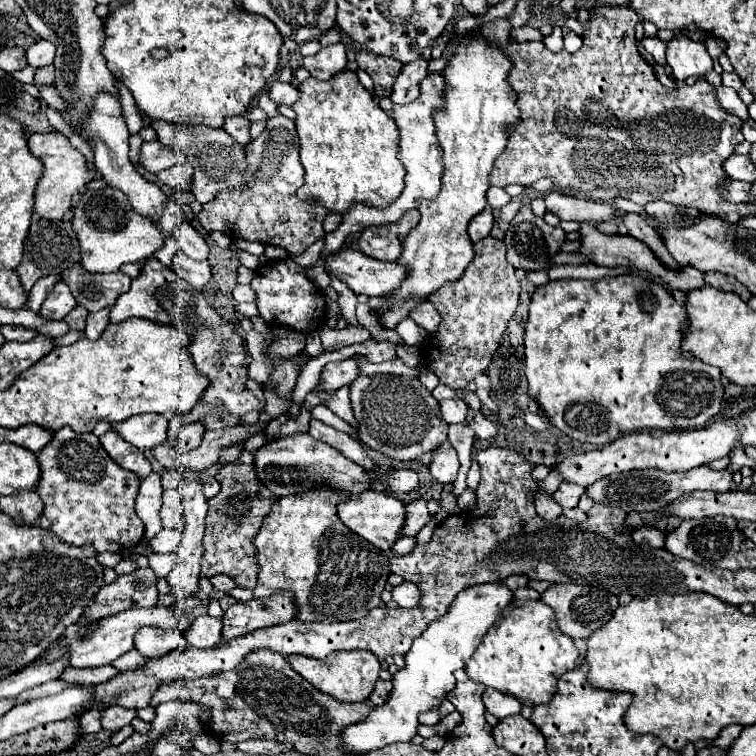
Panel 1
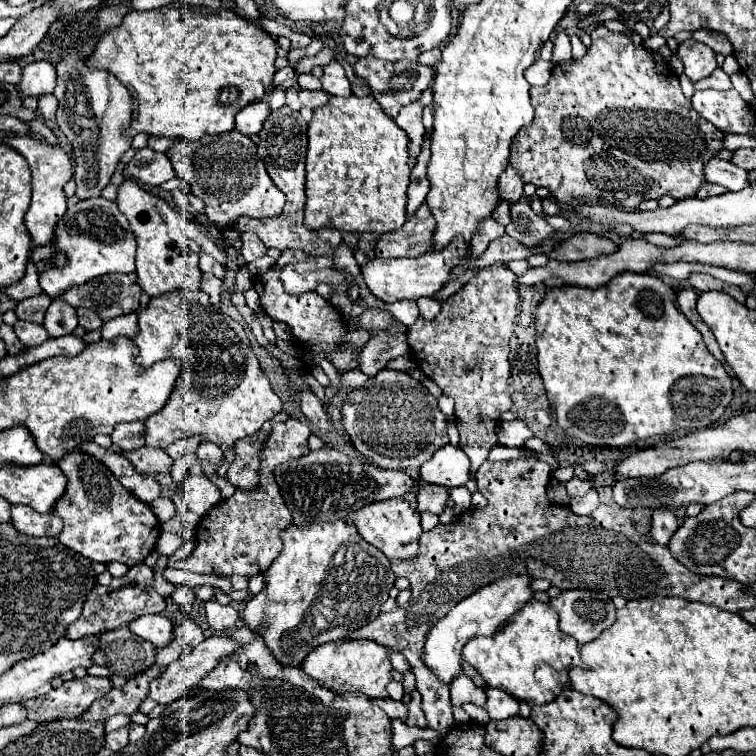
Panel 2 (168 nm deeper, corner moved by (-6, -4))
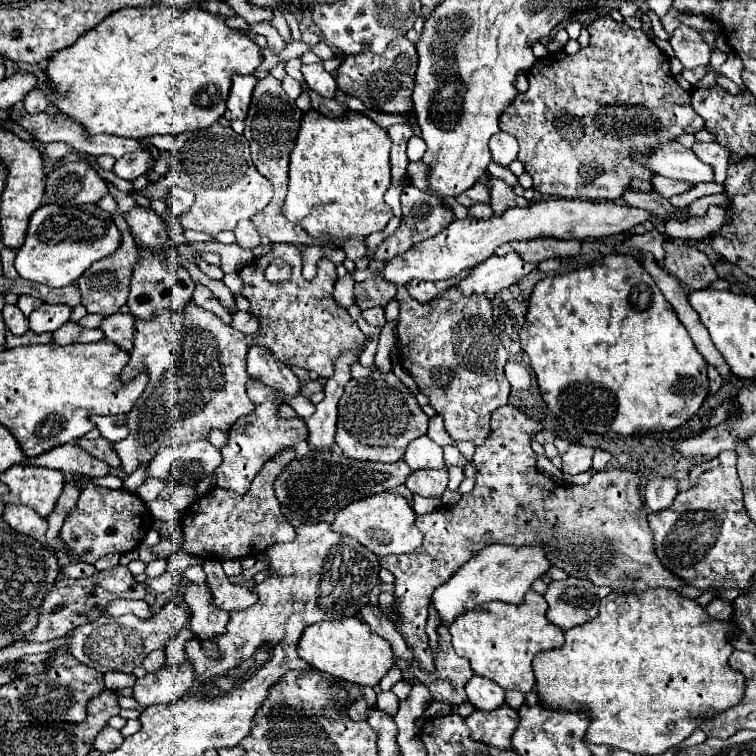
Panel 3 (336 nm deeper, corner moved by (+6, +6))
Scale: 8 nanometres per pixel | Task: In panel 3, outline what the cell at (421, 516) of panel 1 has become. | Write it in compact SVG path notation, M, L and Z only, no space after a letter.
M448 466L436 470L416 470L408 478L406 488L418 496L440 498L448 488Z

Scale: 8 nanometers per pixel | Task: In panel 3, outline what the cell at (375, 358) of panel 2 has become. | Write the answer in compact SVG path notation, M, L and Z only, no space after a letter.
M368 308L362 312L362 316L366 318L366 322L370 326L384 326L386 324L386 318L384 318L384 308Z

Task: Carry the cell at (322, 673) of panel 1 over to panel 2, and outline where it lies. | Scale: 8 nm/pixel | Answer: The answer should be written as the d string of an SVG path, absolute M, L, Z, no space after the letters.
M350 640L350 642L328 642L318 646L304 658L302 670L316 678L322 686L328 686L334 694L348 694L348 692L362 692L368 698L384 698L388 696L386 684L392 680L392 666L388 660L388 650L378 646L370 640Z

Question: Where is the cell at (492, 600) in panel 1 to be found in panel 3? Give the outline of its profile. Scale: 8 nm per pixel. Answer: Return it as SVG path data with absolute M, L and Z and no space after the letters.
M490 544L482 552L474 552L472 560L464 564L450 580L440 584L432 594L432 602L440 614L440 620L450 626L454 618L466 610L472 610L484 602L500 600L510 604L520 604L530 586L550 570L544 546L524 546L512 548L510 544Z

